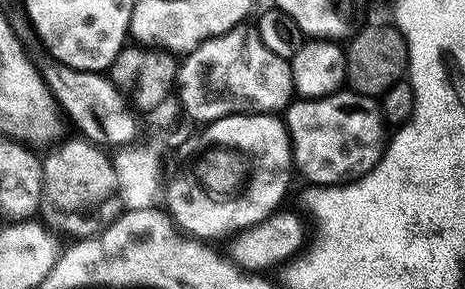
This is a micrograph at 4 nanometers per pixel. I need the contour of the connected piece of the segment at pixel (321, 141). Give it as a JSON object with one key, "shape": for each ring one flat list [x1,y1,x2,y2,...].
{"shape":[[338,91,326,97,294,99,284,110,283,120,289,133,289,143,293,146,296,172,301,172,313,187,344,185,346,181,359,180,379,163,387,144,387,126,381,116,380,104,374,98,352,91]]}

